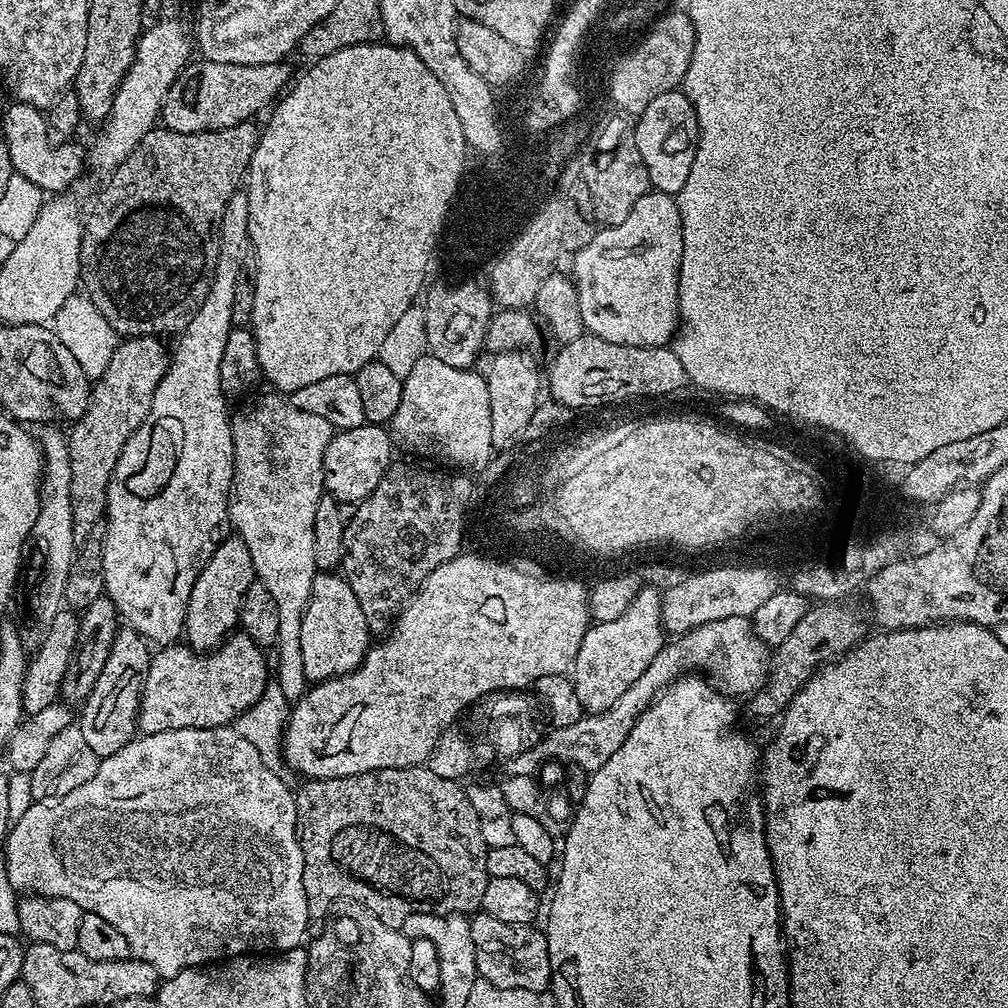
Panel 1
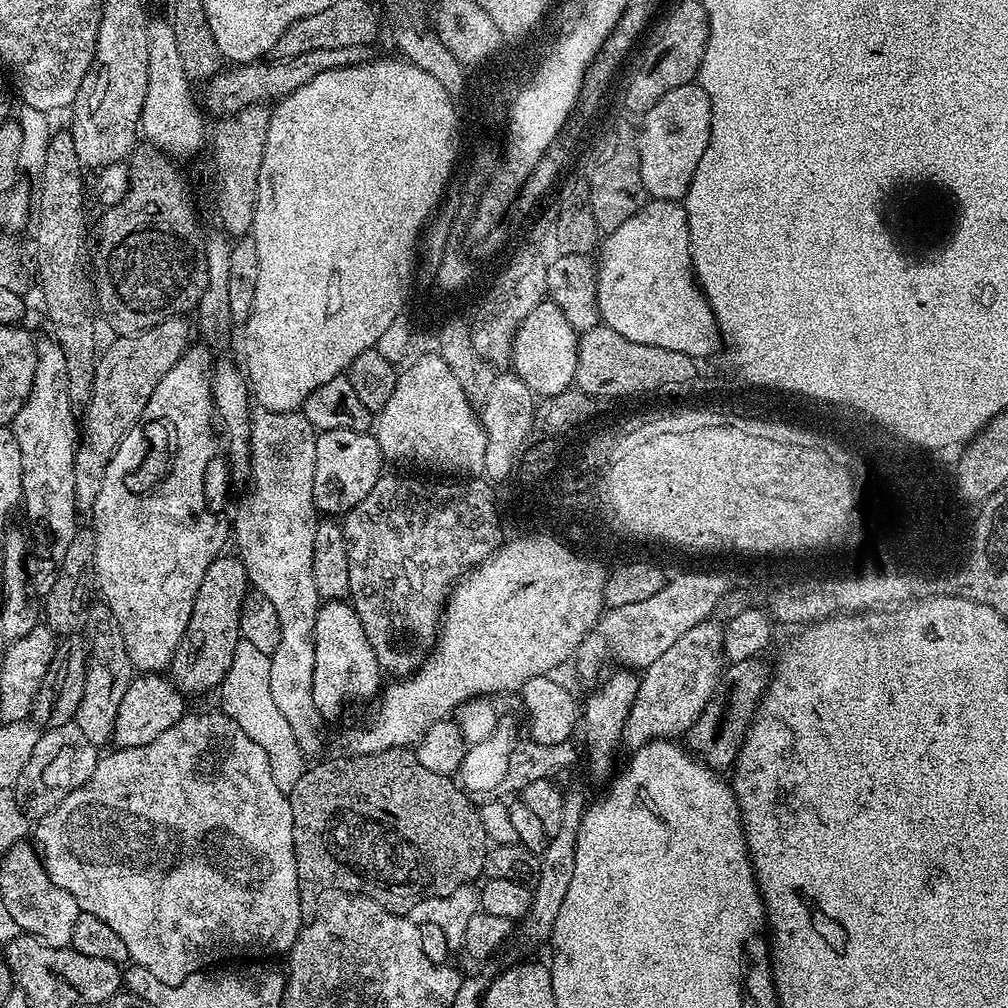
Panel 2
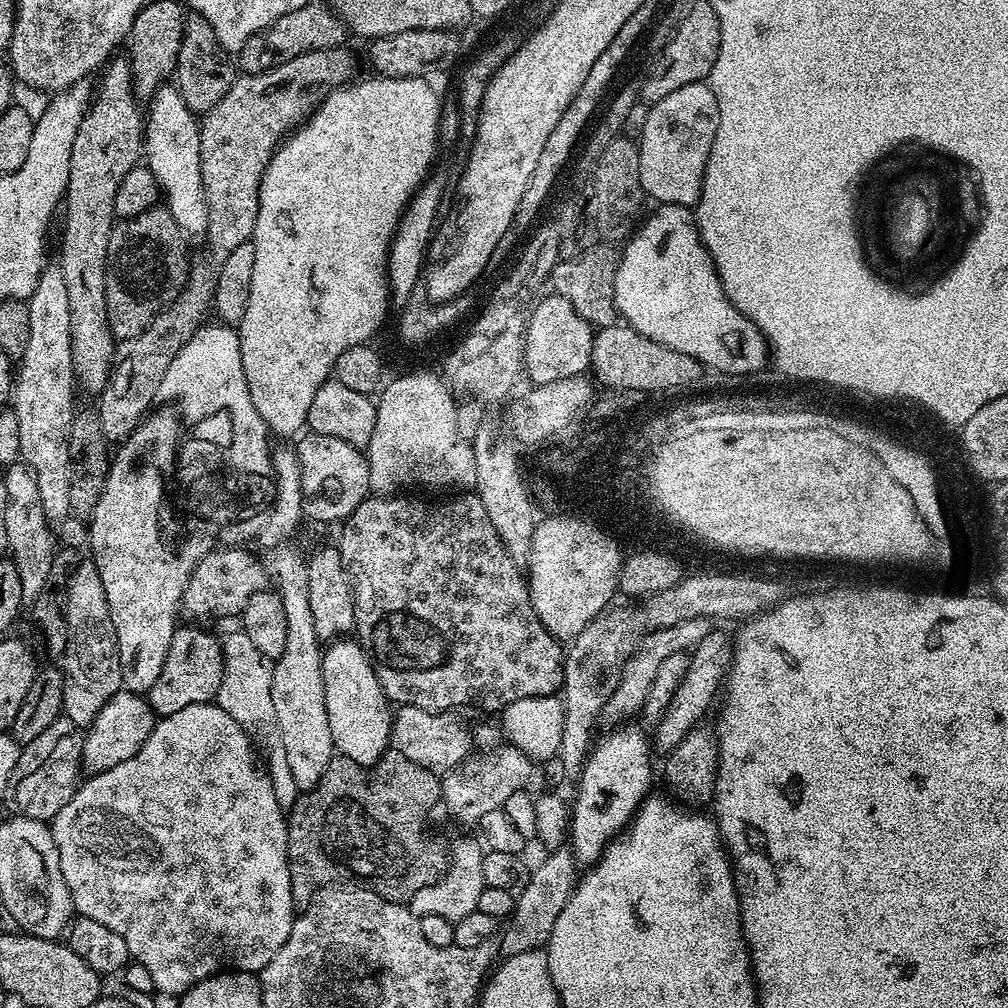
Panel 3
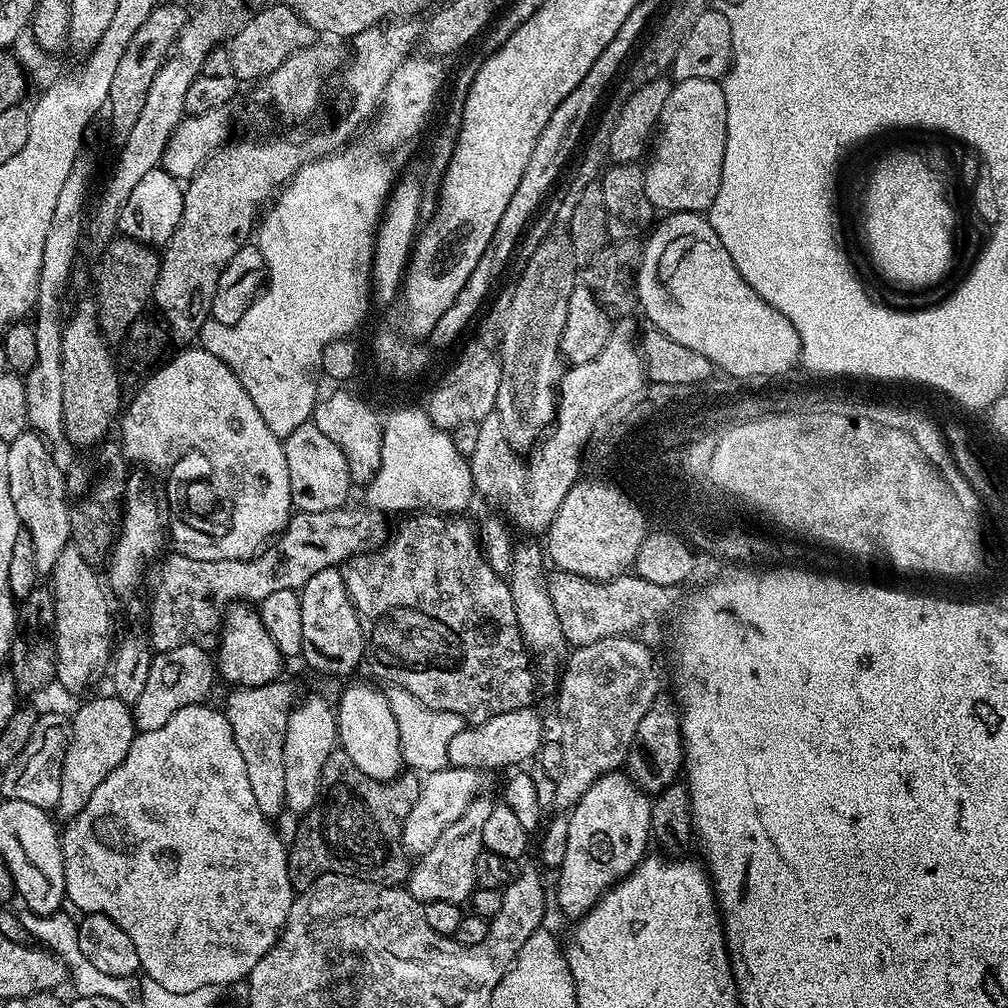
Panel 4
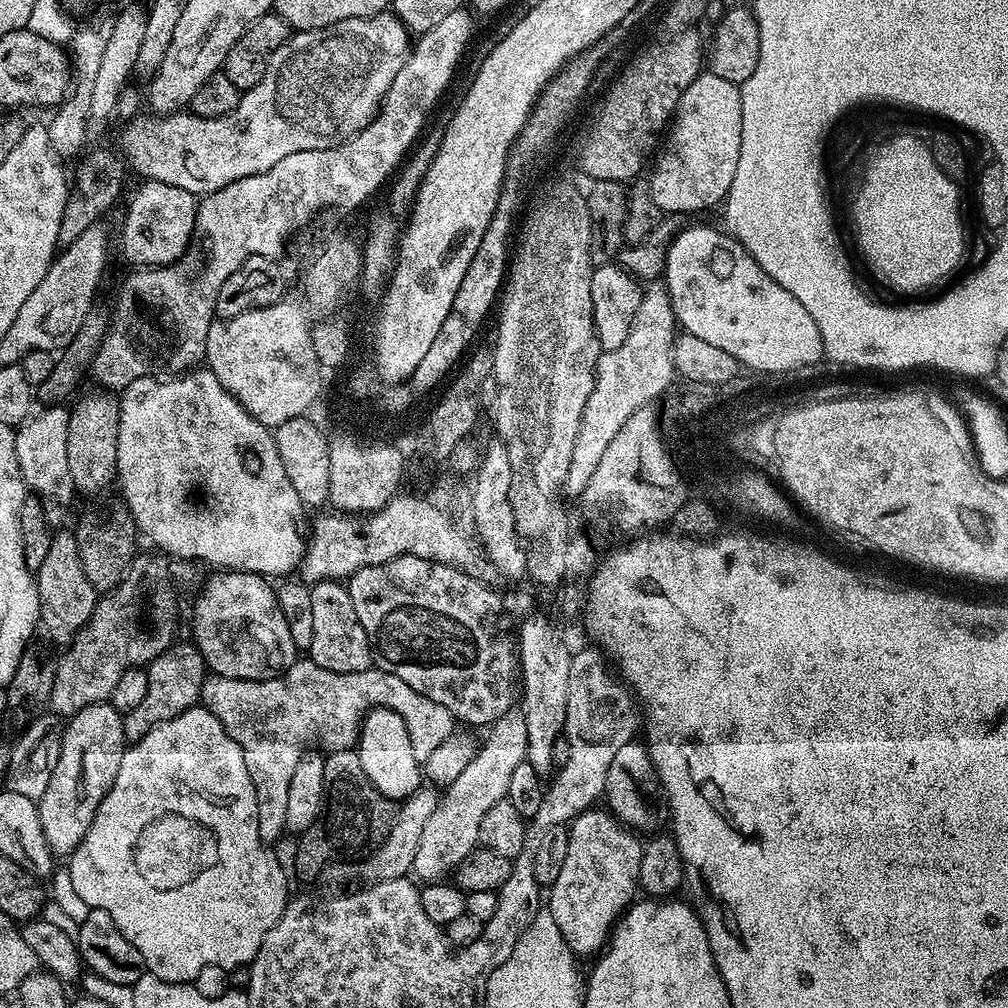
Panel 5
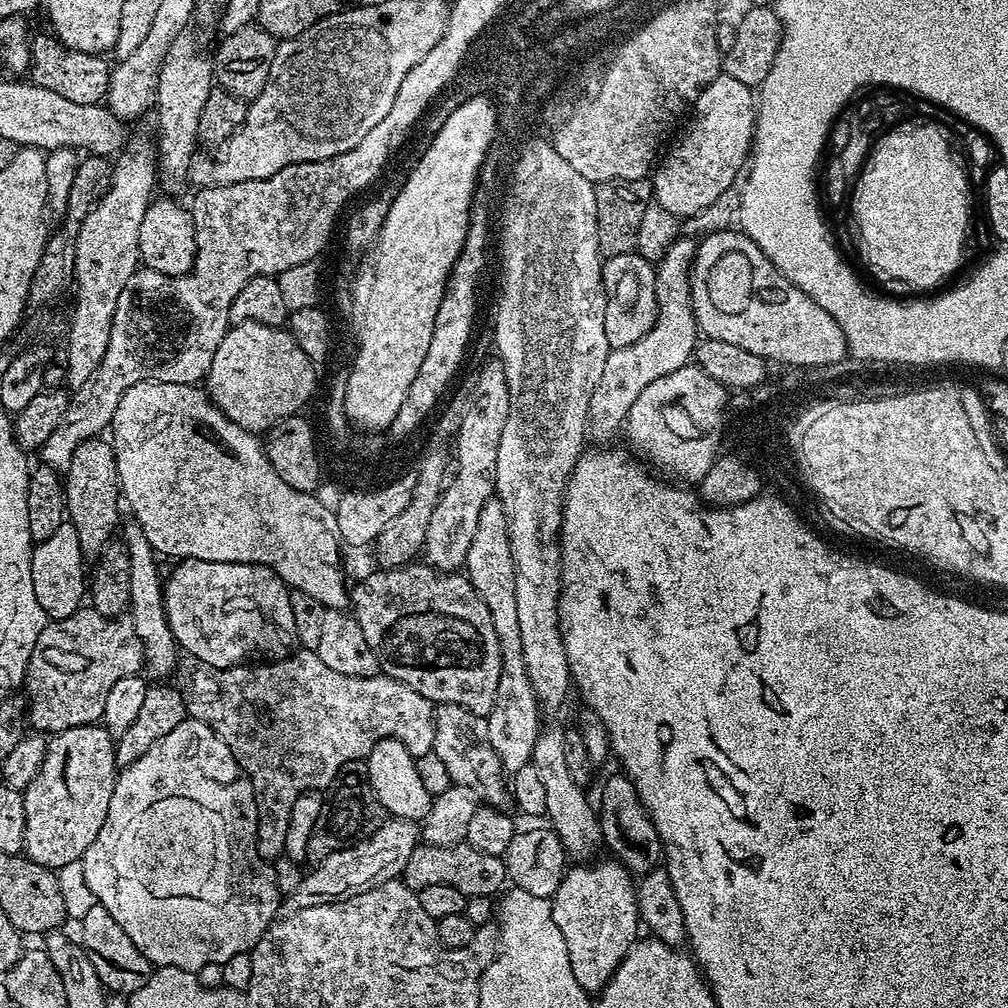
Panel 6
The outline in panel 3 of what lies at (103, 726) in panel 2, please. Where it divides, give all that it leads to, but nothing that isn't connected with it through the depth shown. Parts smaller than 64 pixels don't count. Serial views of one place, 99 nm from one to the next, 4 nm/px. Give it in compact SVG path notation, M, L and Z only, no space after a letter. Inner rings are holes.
M81 562L73 567L62 607L68 627L68 641L62 653L65 678L63 715L74 724L87 726L94 722L98 710L102 710L102 706L106 706L106 702L110 702L110 698L122 688L114 622L110 622L106 589L102 587L102 578L98 578L95 564Z

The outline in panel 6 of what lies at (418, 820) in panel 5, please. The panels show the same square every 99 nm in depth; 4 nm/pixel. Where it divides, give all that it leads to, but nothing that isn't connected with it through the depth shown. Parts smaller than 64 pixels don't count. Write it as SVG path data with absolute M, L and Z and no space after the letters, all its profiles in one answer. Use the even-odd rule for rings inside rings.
M385 819L384 824L378 826L378 830L374 830L374 834L370 834L365 840L330 854L322 863L305 871L298 888L283 897L283 911L297 912L306 906L322 906L330 902L354 898L354 894L362 894L374 886L382 886L382 882L403 877L406 862L410 862L410 854L414 854L417 847L418 828L413 821Z

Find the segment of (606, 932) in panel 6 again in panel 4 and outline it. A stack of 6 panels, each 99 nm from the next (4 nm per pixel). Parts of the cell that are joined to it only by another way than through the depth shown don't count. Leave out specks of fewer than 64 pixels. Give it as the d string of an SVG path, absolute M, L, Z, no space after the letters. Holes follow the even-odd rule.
M611 771L598 777L586 794L571 807L567 817L570 834L566 837L566 858L562 858L562 866L558 869L557 876L560 877L556 880L556 904L566 915L579 918L585 916L612 885L633 872L649 851L652 840L652 800L649 793L643 792L628 777L627 771Z

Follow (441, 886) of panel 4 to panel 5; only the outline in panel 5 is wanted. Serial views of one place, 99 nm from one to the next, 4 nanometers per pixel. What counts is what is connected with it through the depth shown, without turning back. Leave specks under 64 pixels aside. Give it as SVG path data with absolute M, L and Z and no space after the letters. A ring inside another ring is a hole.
M513 710L502 714L487 729L488 737L479 745L476 757L454 778L454 782L439 799L430 822L422 830L422 842L418 842L418 854L414 854L411 875L420 882L444 882L455 873L456 868L480 843L478 826L482 817L496 805L508 798L510 777L514 769L525 763L528 755L526 722L524 714Z

